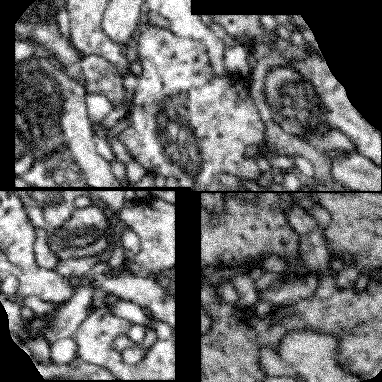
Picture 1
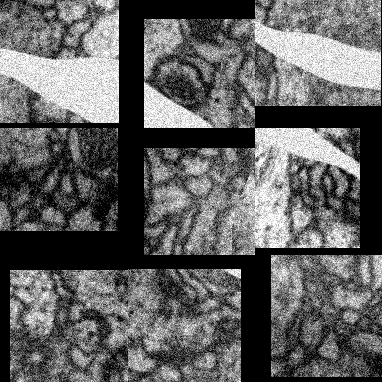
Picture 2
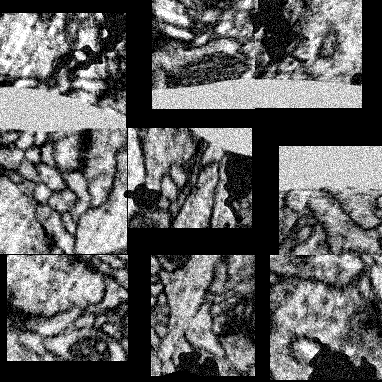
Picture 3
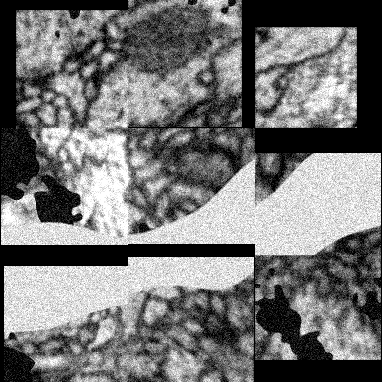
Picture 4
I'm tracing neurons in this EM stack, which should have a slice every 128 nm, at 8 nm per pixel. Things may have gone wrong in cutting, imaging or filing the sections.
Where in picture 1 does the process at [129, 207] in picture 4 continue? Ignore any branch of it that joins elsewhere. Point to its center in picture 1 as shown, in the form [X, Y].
[69, 166]

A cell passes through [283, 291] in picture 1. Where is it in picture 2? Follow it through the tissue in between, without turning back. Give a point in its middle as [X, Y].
[302, 218]

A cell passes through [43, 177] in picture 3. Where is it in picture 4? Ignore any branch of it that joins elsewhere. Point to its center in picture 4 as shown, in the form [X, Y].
[48, 112]

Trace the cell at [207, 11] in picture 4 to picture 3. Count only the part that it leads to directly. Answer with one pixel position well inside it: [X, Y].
[208, 72]

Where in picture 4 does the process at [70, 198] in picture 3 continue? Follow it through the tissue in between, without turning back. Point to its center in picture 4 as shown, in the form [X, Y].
[66, 118]

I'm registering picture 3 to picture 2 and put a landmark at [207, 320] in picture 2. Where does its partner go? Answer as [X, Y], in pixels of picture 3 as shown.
[99, 280]

